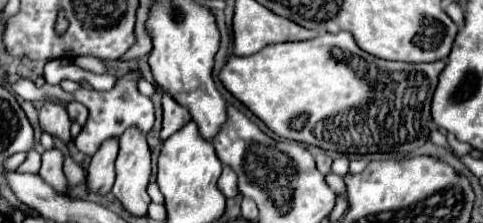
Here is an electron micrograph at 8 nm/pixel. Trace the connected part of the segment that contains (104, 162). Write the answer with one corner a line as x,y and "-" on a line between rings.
118,138
102,142
88,168
88,188
96,194
108,194
114,184
114,162
118,156

